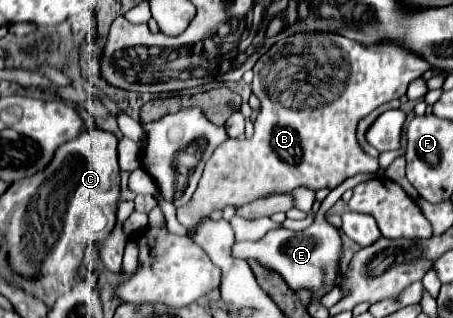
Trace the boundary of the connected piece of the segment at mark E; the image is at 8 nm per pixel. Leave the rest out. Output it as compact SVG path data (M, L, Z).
M316 218L312 226L302 232L276 228L270 230L258 242L236 242L232 246L232 256L242 260L256 260L268 272L280 274L292 290L308 288L314 292L316 298L320 298L330 290L330 284L336 278L340 250L342 250L342 240L338 234L338 242L336 242L336 228L328 224L324 218Z

